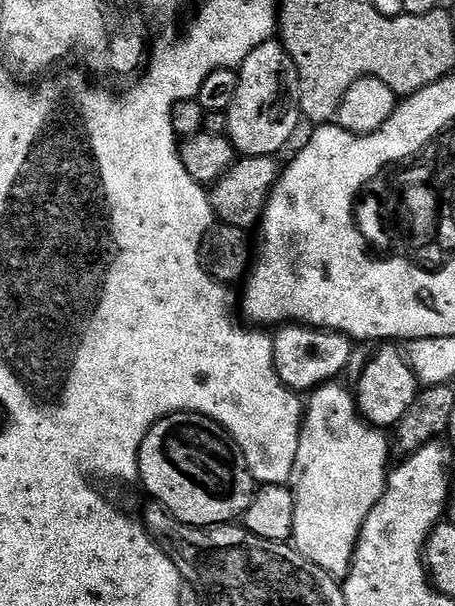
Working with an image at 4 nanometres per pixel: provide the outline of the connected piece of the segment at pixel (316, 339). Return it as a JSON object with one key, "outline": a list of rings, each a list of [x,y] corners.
{"outline":[[[284,325],[275,332],[272,348],[274,349],[274,369],[290,390],[297,393],[311,393],[325,383],[341,378],[340,374],[349,370],[354,350],[353,340],[340,331],[317,329],[303,325]]]}

